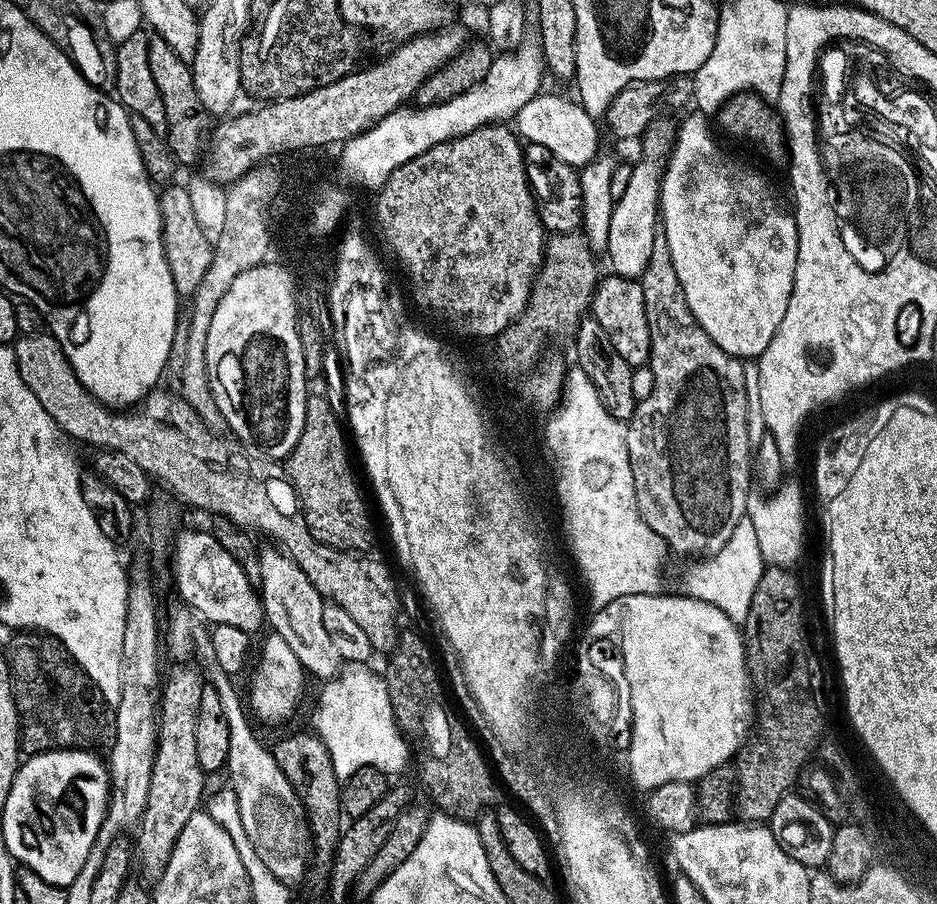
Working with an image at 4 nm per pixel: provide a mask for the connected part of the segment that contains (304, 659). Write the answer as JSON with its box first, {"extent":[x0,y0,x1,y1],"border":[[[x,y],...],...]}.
{"extent":[258,548,343,680],"border":[[[272,548],[261,549],[258,554],[261,572],[258,588],[265,621],[273,627],[275,635],[283,638],[309,675],[314,674],[319,680],[334,678],[343,660],[324,625],[324,598],[315,590],[296,561],[279,549]]]}

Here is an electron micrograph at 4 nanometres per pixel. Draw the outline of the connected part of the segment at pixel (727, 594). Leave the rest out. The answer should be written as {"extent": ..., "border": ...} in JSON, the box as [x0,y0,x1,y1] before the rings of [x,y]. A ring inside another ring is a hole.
{"extent":[685,515,766,623],"border":[[[744,515],[736,520],[726,542],[711,556],[701,559],[686,576],[685,593],[723,610],[733,622],[743,623],[766,564],[761,556],[752,520]],[[713,556],[712,558],[710,558]]]}

